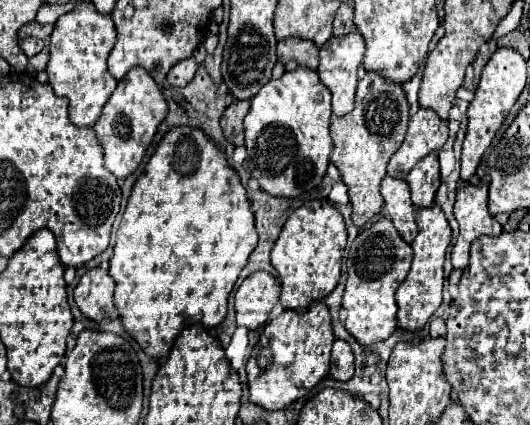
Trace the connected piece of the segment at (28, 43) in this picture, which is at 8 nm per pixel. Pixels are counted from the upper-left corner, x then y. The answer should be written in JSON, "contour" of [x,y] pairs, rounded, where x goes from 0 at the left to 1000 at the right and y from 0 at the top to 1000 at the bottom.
{"contour":[[[45,92],[45,96],[38,101],[45,129],[53,129],[53,134],[64,134],[68,125],[75,125],[83,106],[87,106],[87,101],[83,101],[79,92]]]}

